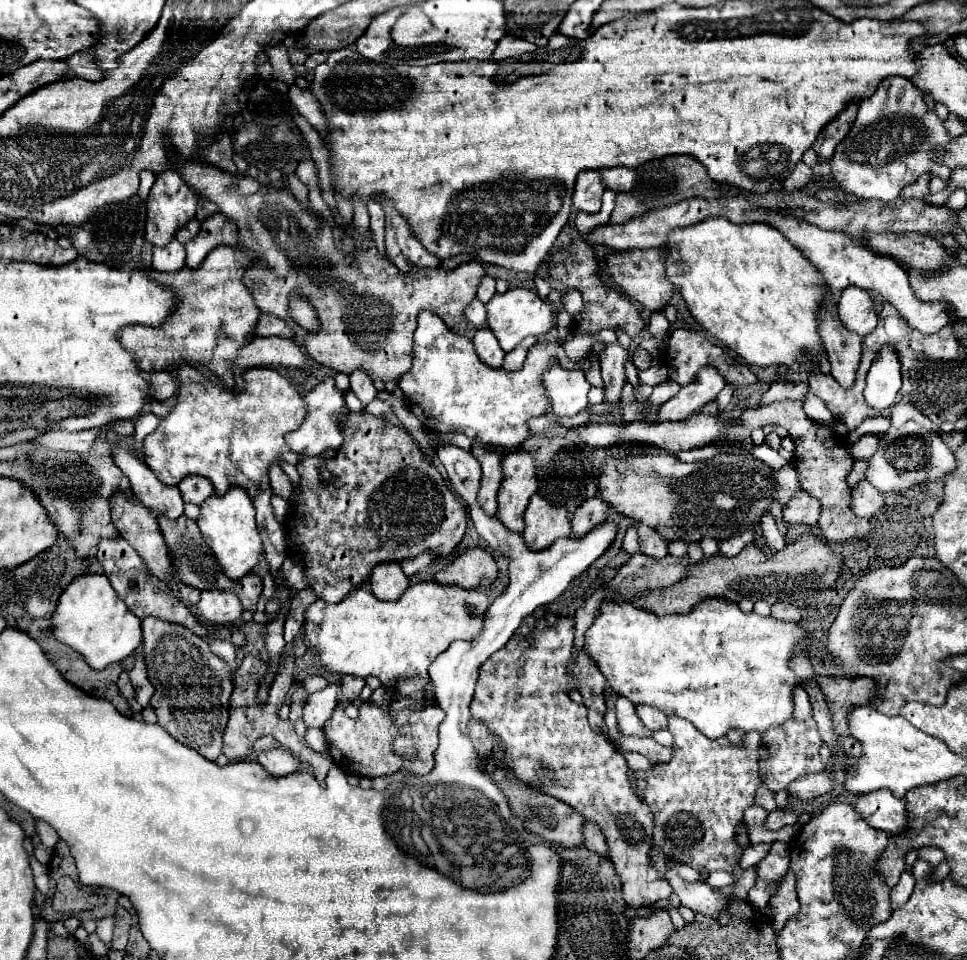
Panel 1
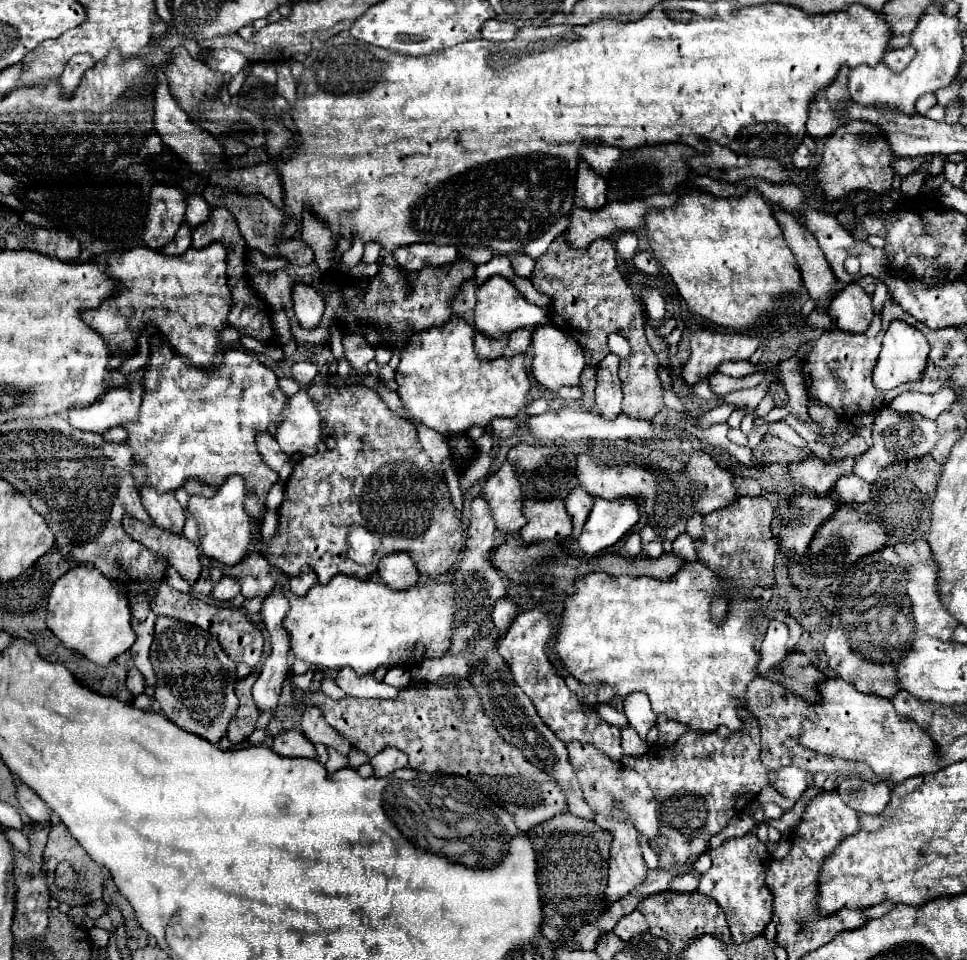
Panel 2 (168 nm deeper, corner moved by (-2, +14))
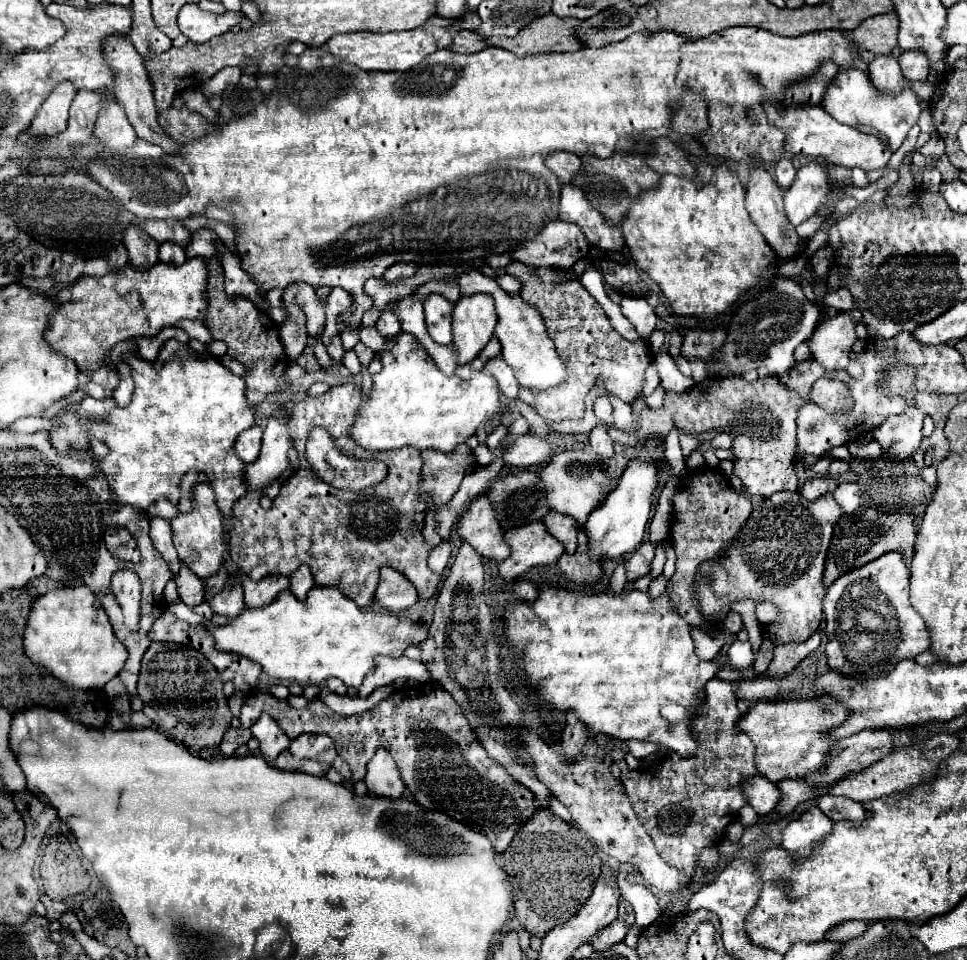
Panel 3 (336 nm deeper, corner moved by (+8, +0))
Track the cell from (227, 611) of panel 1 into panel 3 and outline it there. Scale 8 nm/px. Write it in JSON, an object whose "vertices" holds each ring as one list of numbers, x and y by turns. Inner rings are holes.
{"vertices":[[228,580,228,584,224,586,224,590,216,596,212,596,208,600,210,608,214,610,214,614,224,614,224,616,238,616,244,610,244,596,242,596,242,588,238,582]]}

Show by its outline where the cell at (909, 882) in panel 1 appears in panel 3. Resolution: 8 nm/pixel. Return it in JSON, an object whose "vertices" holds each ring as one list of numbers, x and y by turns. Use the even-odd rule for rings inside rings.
{"vertices":[[860,920,844,922,844,924,840,924,838,928,830,930,830,932,826,934,826,940,838,940,838,942,846,942,846,940,850,940,850,938,860,936,864,930,866,930,866,924,864,924,864,922,860,922]]}

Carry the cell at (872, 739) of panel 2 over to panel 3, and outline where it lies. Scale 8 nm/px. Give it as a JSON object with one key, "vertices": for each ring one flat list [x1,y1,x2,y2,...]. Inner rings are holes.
{"vertices":[[832,696,782,700,782,702,756,702,738,722,756,746,756,766,760,774,772,782,782,778,808,776,810,772,822,772,822,760,830,752,832,742,826,742,832,728,842,724,848,710]]}

